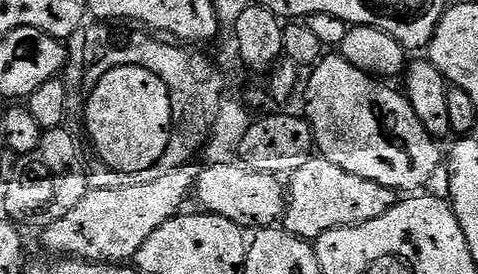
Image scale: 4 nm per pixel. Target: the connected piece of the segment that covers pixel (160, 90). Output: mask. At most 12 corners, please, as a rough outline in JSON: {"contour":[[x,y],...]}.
{"contour":[[138,64],[90,89],[85,132],[113,171],[147,170],[169,142],[165,82]]}

